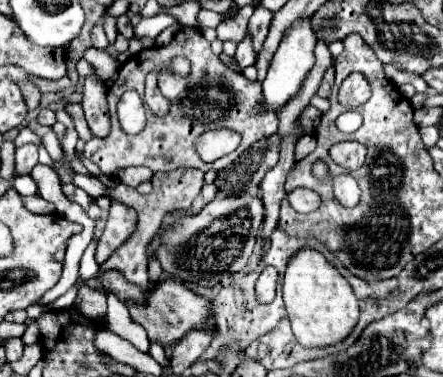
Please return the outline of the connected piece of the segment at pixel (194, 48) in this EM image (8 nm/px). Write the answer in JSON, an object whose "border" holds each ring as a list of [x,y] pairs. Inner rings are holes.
{"border":[[[181,26],[179,32],[175,32],[175,38],[169,44],[143,50],[143,52],[135,54],[133,58],[129,58],[121,66],[117,80],[109,88],[107,102],[109,102],[109,116],[111,116],[111,134],[107,136],[107,140],[91,138],[85,144],[85,158],[91,160],[93,164],[97,164],[99,170],[107,176],[113,176],[119,168],[127,168],[127,166],[147,166],[153,172],[171,172],[177,168],[199,168],[203,172],[219,170],[219,168],[225,168],[231,162],[235,162],[235,158],[239,158],[253,142],[273,136],[277,132],[277,124],[279,124],[277,112],[267,110],[263,106],[261,84],[249,82],[243,74],[227,68],[219,60],[219,56],[215,56],[211,52],[211,44],[203,38],[201,30],[185,28],[185,26]],[[177,54],[183,54],[191,62],[191,74],[187,78],[167,76],[167,74],[159,76],[161,92],[163,92],[163,96],[167,96],[171,100],[171,112],[165,118],[159,118],[147,110],[145,130],[139,132],[137,136],[125,134],[119,126],[117,110],[115,110],[119,98],[127,90],[137,90],[139,94],[143,94],[145,74],[155,68],[165,66]],[[213,128],[237,130],[243,136],[243,140],[235,152],[215,160],[213,164],[205,164],[199,160],[199,156],[193,148],[193,142],[197,136],[201,136],[207,130],[213,130]]]}

